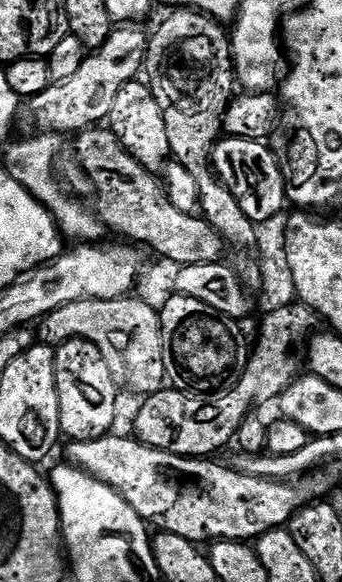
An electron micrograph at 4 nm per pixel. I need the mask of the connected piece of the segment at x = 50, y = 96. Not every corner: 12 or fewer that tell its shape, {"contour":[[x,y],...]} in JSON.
{"contour":[[115,26],[72,77],[25,100],[33,130],[105,124],[143,74],[148,35]]}

